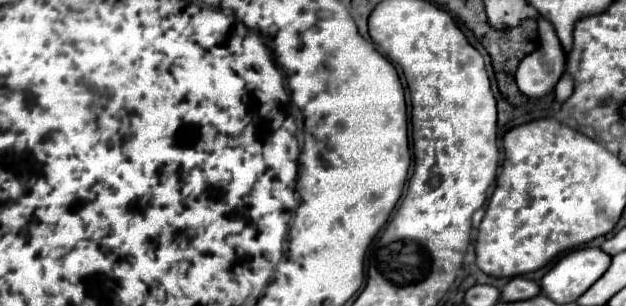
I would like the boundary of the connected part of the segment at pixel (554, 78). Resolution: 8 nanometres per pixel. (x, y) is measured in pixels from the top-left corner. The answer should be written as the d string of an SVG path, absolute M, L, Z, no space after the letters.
M538 19L540 49L524 57L516 71L518 89L528 97L544 97L554 91L566 69L566 53L546 19Z

